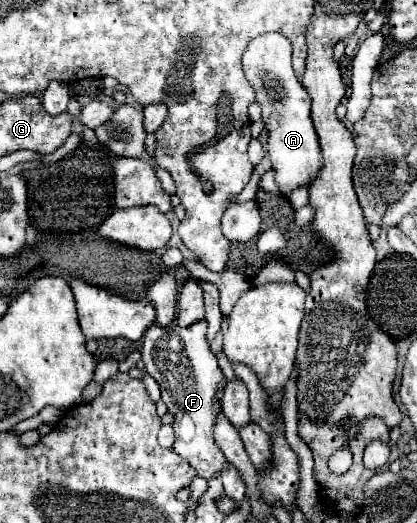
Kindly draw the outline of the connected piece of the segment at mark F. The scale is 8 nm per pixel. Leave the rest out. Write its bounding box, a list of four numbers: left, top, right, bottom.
[140,320,228,480]

